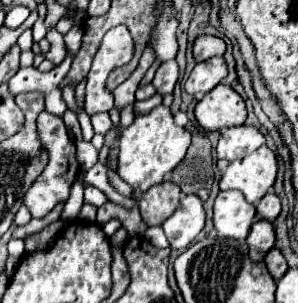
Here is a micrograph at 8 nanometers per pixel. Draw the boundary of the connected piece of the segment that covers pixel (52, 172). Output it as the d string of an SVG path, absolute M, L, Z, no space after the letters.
M42 112L42 114L38 116L38 134L40 134L42 146L50 152L50 162L48 162L48 166L44 168L44 172L38 176L38 180L36 180L36 182L30 186L30 190L26 192L24 204L28 206L28 210L32 212L34 218L44 218L56 204L68 200L70 188L72 188L72 184L74 184L76 178L78 178L80 164L78 164L78 160L76 160L76 146L74 146L74 142L68 138L68 132L66 132L66 126L64 126L62 118L58 118L58 116L54 116L54 114L48 114L48 112Z

